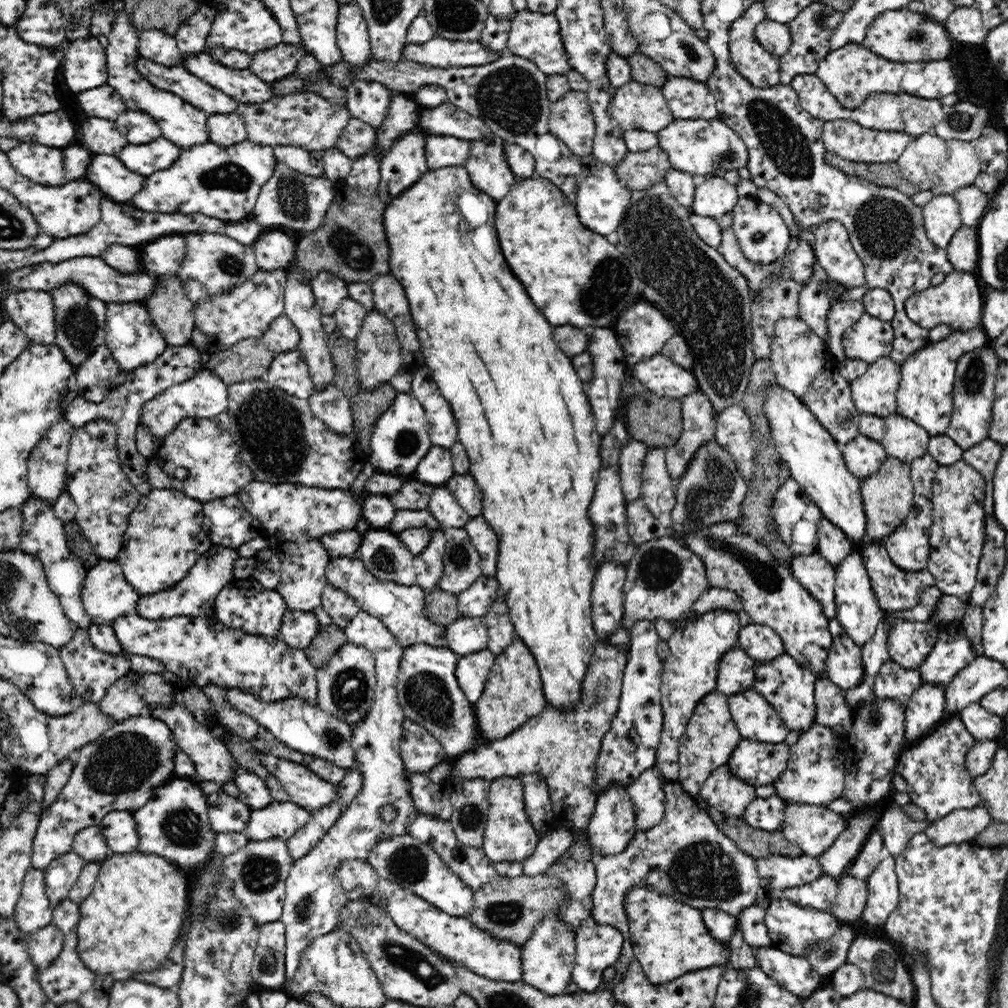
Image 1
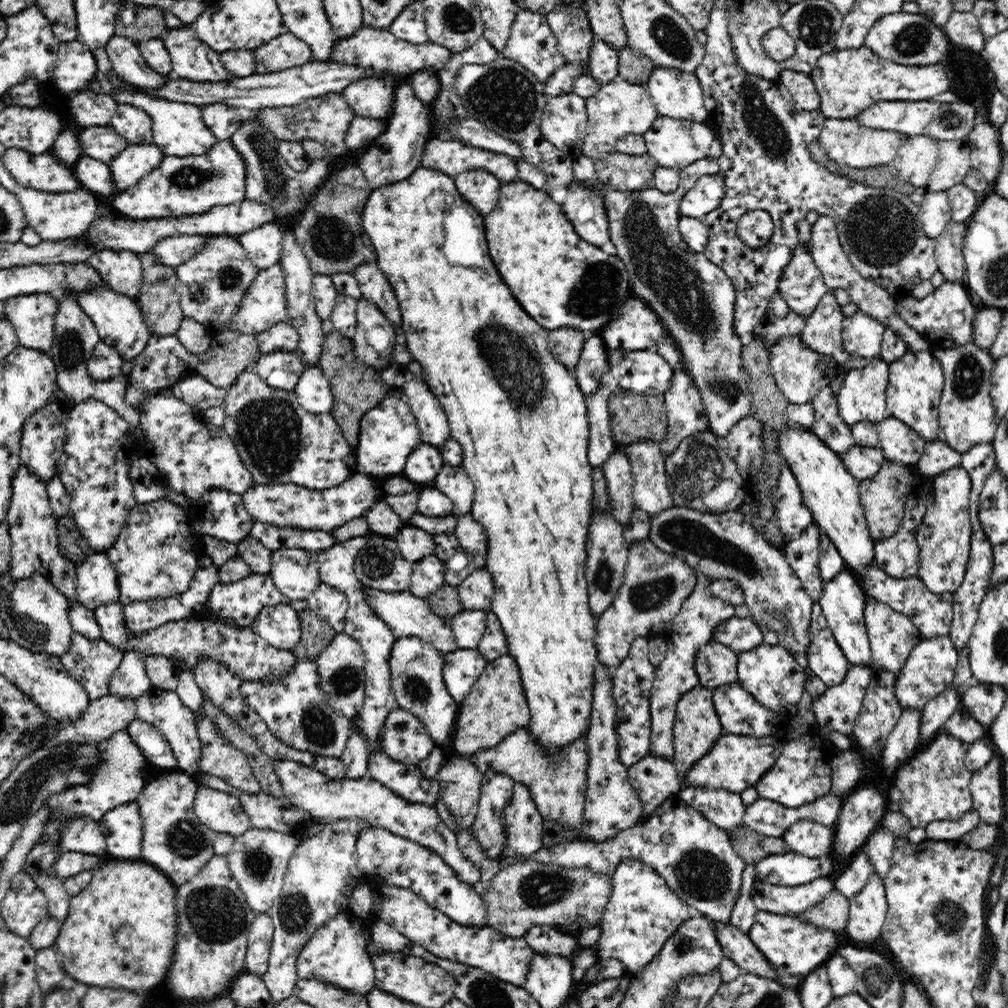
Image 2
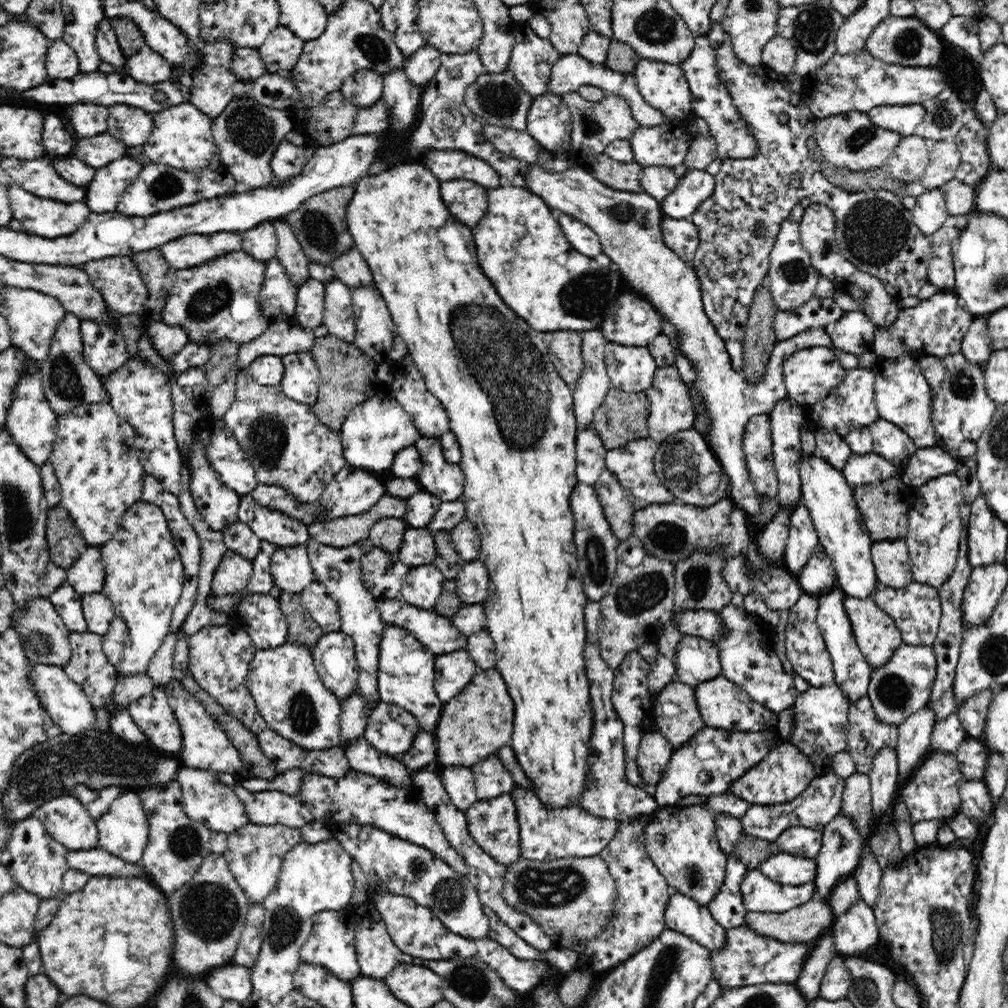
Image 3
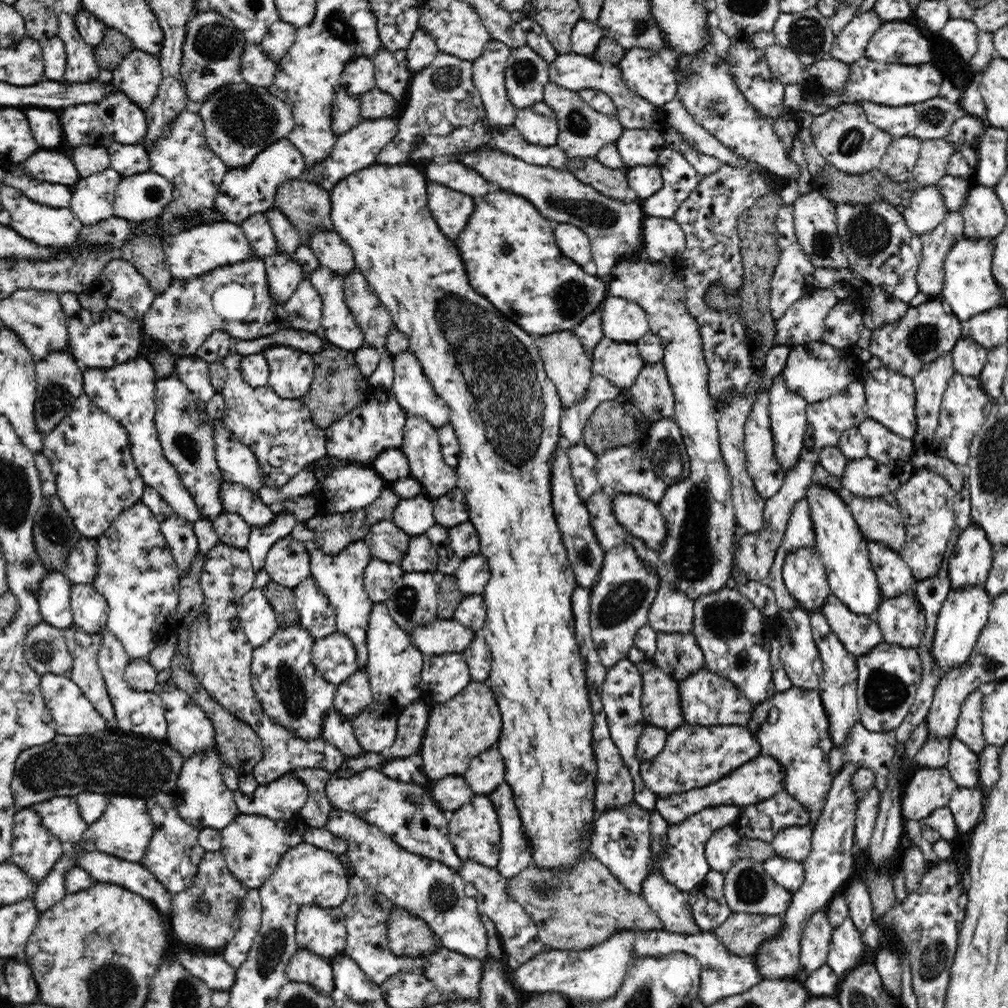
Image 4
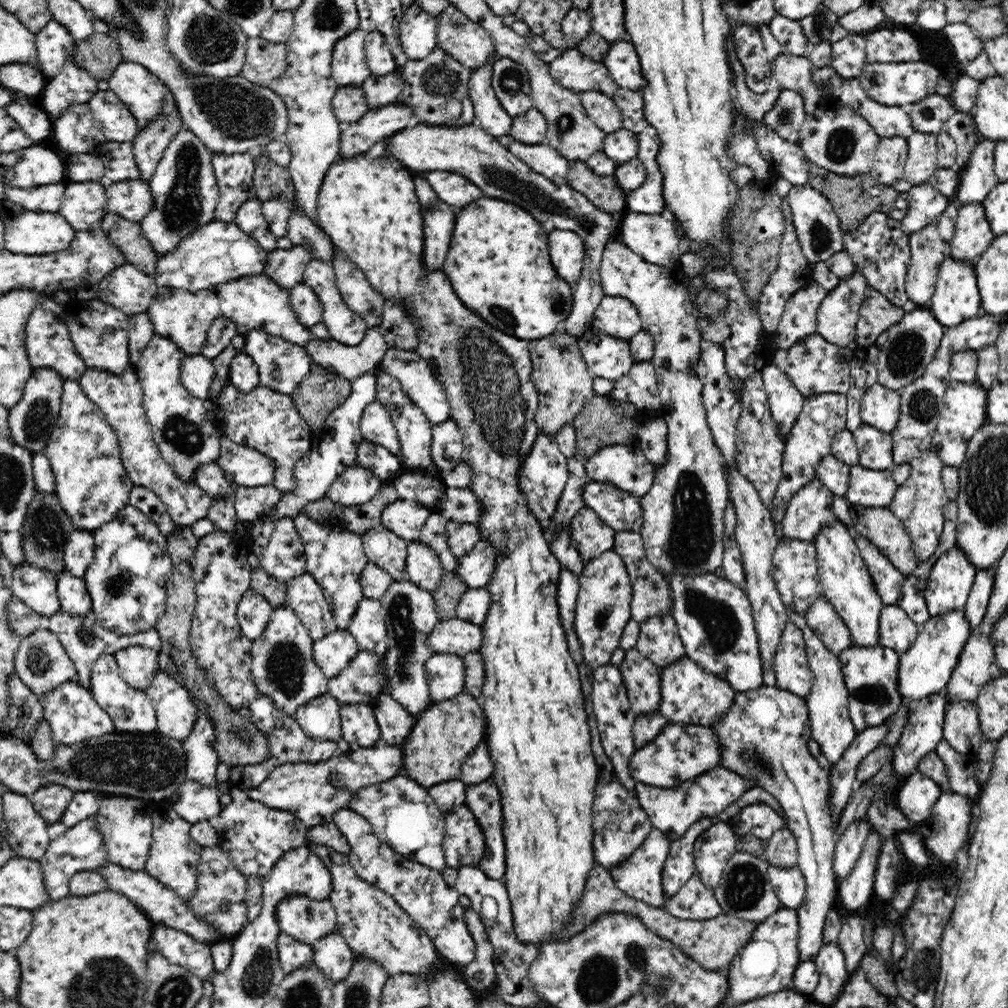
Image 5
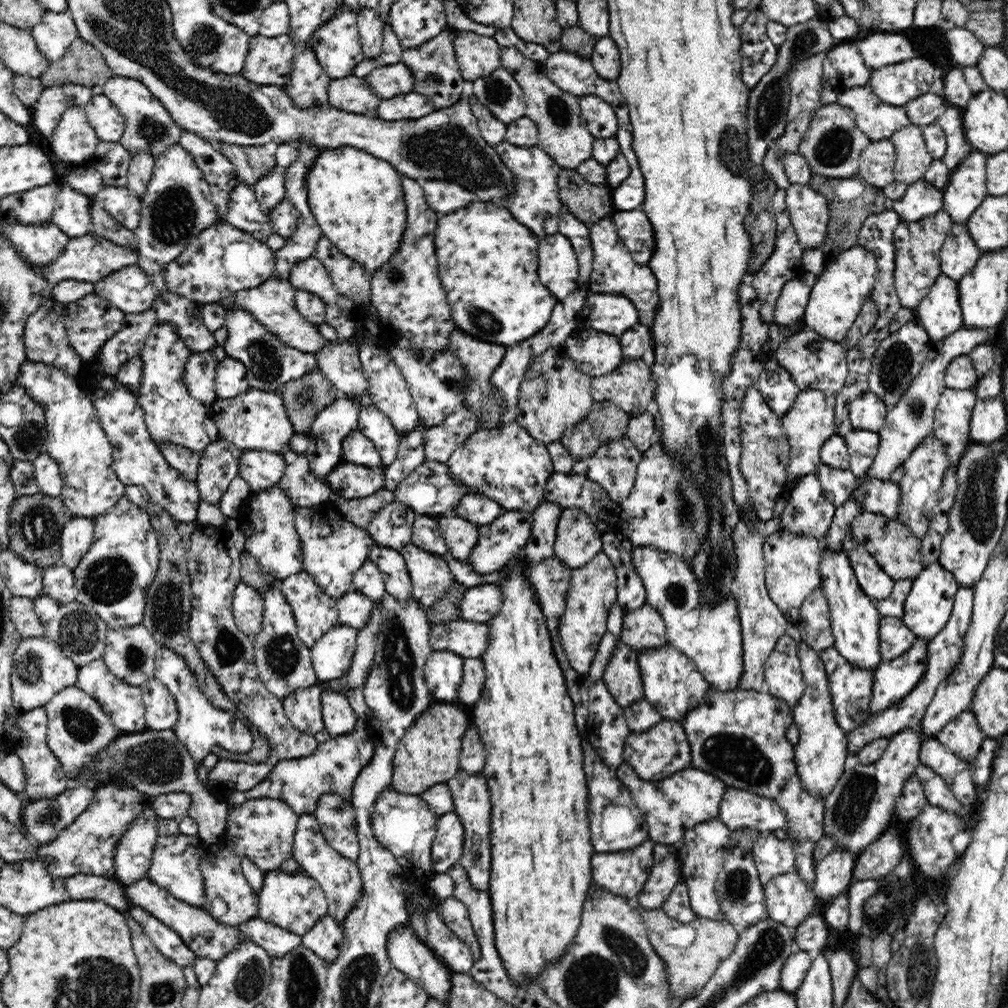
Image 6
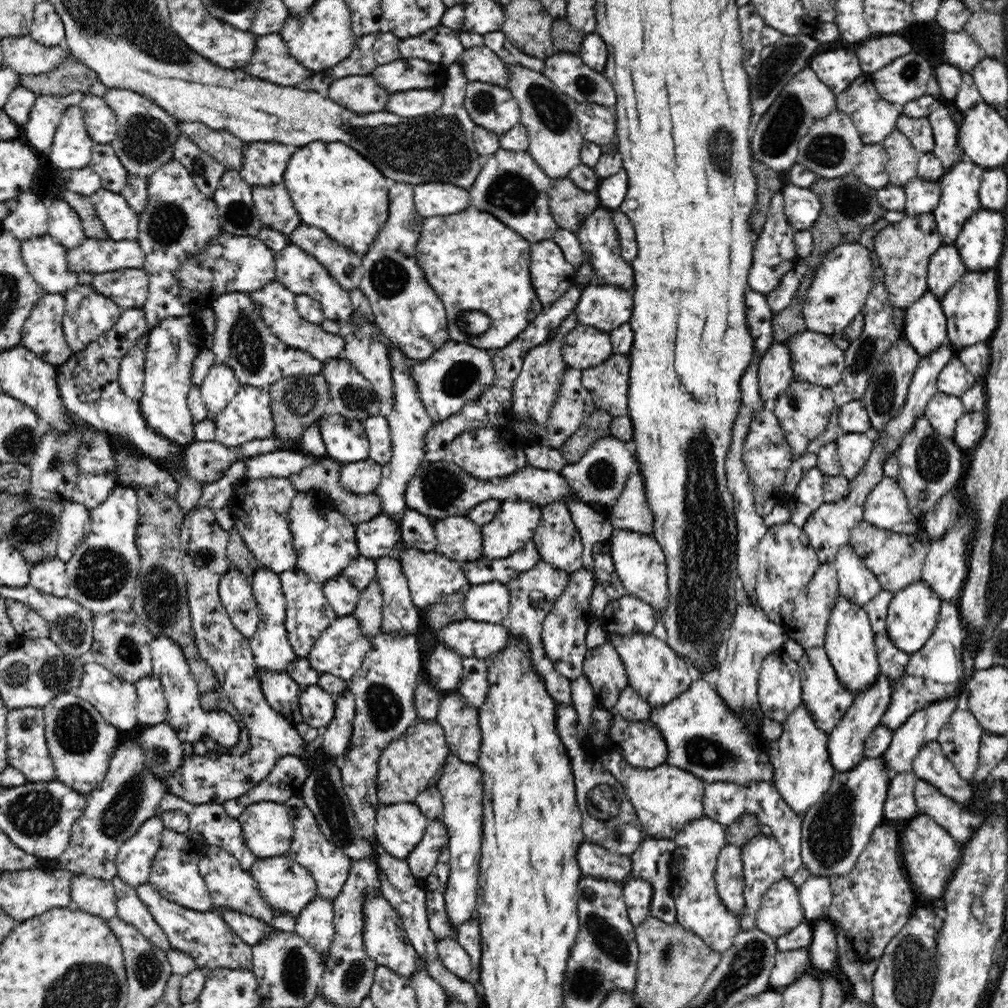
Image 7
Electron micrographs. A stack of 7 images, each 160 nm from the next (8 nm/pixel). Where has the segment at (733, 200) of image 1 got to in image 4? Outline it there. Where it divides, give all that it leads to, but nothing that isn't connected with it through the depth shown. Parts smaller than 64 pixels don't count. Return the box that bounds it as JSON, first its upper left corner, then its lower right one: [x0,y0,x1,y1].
[638,146,699,219]

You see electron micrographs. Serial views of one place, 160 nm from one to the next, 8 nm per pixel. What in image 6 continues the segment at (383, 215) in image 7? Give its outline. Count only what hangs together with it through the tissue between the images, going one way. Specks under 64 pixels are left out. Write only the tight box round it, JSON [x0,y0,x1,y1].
[304,146,406,274]

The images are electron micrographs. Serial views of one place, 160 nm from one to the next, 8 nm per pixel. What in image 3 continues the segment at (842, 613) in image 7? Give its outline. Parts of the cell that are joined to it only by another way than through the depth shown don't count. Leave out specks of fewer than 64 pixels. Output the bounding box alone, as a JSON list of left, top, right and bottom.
[799,455,881,599]

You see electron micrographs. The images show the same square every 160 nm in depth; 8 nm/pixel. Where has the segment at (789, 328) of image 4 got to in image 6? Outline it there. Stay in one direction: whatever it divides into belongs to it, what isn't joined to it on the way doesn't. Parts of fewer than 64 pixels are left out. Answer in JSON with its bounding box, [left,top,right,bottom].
[771,272,817,327]

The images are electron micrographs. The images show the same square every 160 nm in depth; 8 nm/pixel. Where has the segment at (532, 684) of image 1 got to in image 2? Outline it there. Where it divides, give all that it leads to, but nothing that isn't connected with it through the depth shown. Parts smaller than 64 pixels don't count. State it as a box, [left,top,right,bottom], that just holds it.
[449,653,530,758]

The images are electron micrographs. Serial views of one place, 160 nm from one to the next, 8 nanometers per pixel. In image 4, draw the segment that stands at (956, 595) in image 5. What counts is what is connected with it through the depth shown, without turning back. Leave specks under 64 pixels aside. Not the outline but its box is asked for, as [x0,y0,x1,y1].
[943,525,993,591]

